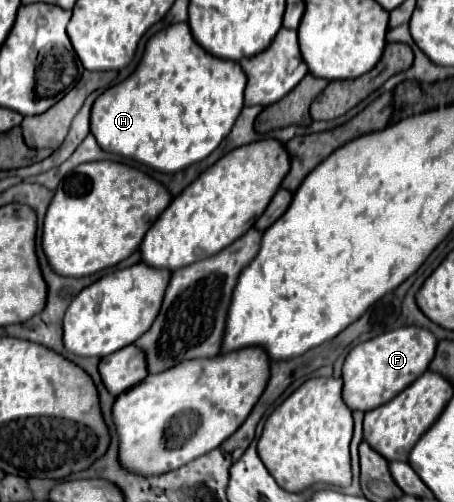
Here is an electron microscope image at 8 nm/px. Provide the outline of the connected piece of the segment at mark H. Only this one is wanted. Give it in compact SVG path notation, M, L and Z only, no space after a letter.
M176 23L152 35L136 71L94 101L90 131L104 151L134 159L162 173L184 171L206 159L228 137L244 107L244 87L246 75L238 63L208 55L194 41L188 23Z

